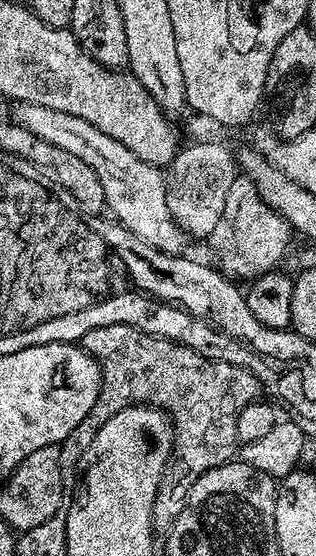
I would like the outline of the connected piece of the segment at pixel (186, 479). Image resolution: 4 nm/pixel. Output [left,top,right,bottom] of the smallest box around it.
[79,324,263,532]

